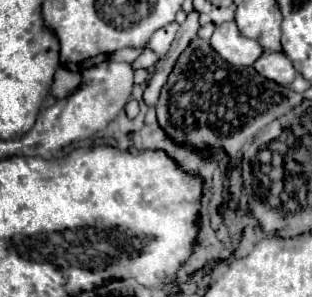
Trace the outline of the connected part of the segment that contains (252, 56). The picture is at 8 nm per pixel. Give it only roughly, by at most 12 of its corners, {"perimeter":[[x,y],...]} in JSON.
{"perimeter":[[235,23],[219,25],[211,47],[231,65],[253,65],[263,53]]}

